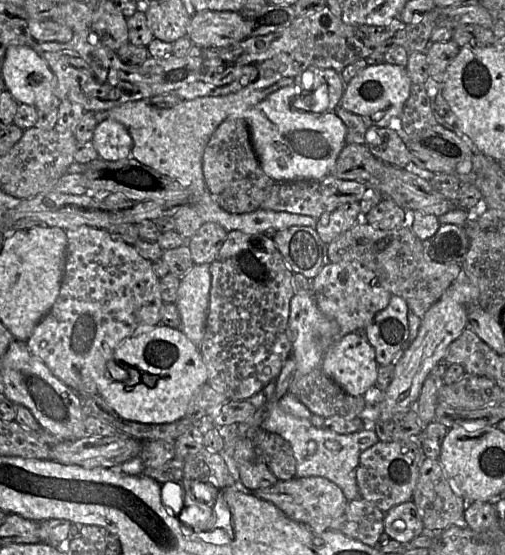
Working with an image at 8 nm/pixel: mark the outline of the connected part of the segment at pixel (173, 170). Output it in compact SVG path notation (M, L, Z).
M285 77L272 84L252 84L225 96L203 96L184 100L173 108L160 109L148 99L124 103L108 110L96 111L98 122L114 119L125 126L133 139L131 156L158 173L179 182L189 191L189 204L204 223L214 222L228 232L241 231L251 234L270 234L291 226L314 228L318 219L308 215L285 211L271 211L258 208L242 214L230 213L222 209L212 198L203 174L203 153L216 128L228 118L249 119L250 111L268 95L278 89L292 85L295 78Z

